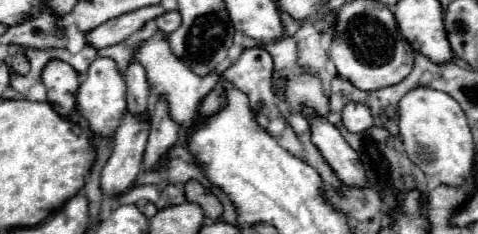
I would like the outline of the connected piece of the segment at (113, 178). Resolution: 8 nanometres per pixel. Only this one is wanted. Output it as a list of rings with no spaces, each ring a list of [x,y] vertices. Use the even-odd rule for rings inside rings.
[[[127,114],[115,132],[111,156],[101,172],[101,192],[105,198],[123,194],[143,168],[143,152],[149,134],[149,120]]]

